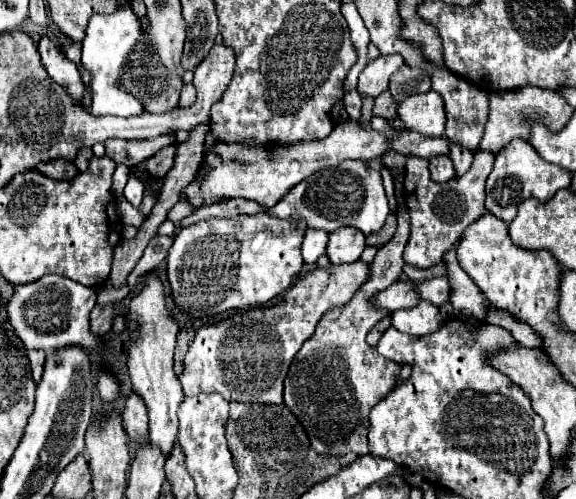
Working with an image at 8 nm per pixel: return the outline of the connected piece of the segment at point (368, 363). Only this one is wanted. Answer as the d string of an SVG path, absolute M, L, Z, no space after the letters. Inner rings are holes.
M402 207L396 217L398 229L392 241L378 249L370 263L368 281L346 305L334 307L320 319L316 333L296 353L284 381L284 403L304 425L312 447L320 455L344 455L348 451L354 451L356 455L368 453L368 413L396 387L396 375L402 369L366 343L366 333L382 321L380 307L394 313L398 309L412 309L420 303L420 295L416 295L416 287L412 287L410 281L397 281L405 264L403 251L410 235L410 215L406 207ZM386 285L390 287L386 289ZM376 291L382 293L376 295ZM372 295L376 295L374 303L378 307L372 303Z

